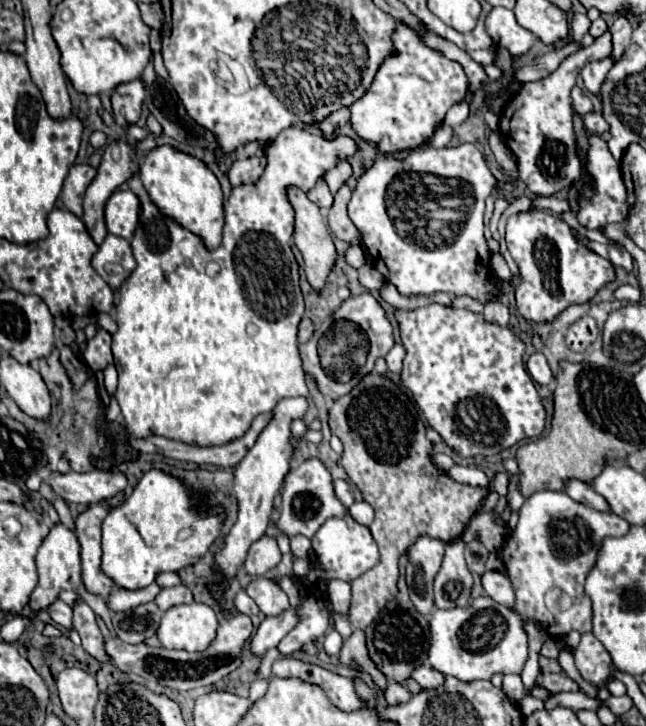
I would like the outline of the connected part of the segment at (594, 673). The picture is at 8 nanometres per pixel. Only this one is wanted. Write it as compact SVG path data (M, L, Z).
M592 632L582 634L574 658L576 658L576 668L580 670L582 678L594 686L600 682L608 682L614 674L610 654L604 650L600 640Z

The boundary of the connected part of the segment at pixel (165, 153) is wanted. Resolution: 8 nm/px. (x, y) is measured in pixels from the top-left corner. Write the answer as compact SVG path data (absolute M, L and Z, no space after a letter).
M158 146L146 156L146 162L140 168L140 178L150 200L164 216L200 236L206 250L214 250L220 246L224 226L224 198L220 182L210 168L188 154L176 152L170 146Z

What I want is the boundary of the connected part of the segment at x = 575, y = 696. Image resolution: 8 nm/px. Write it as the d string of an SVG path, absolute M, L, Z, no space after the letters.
M560 692L556 696L550 696L544 704L546 710L552 710L556 706L570 708L570 710L598 710L600 700L592 700L582 692Z

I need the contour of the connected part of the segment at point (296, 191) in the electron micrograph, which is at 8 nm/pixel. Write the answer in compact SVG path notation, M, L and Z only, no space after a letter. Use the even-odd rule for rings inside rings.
M288 186L286 196L288 196L288 202L294 208L294 234L292 236L294 236L296 248L302 252L306 278L316 290L322 290L326 286L326 278L330 274L330 268L332 268L332 264L336 260L336 248L334 248L334 242L332 242L332 234L330 234L330 230L326 226L326 220L320 214L320 208L314 202L310 202L308 196L300 188Z

